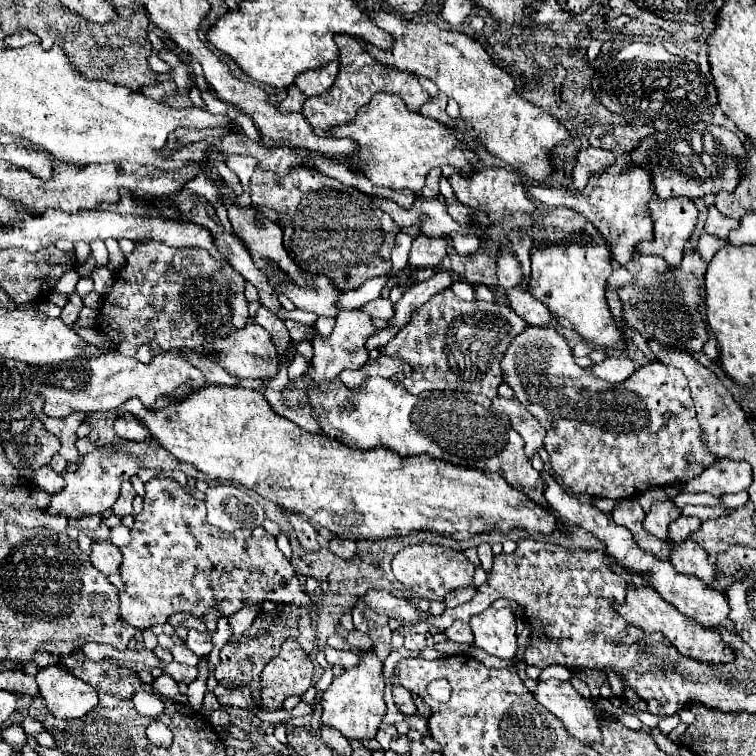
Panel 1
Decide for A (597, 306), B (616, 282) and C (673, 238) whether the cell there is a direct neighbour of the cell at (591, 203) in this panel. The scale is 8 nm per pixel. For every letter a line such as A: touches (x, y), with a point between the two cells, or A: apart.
A: touches (607, 246)
B: touches (618, 262)
C: touches (653, 227)

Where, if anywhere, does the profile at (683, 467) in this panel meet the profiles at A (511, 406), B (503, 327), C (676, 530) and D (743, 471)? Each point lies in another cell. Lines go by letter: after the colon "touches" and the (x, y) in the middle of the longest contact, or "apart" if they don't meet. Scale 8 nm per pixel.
A: touches (534, 417)
B: touches (506, 350)
C: apart
D: touches (700, 474)

